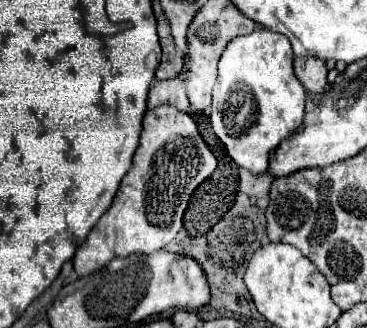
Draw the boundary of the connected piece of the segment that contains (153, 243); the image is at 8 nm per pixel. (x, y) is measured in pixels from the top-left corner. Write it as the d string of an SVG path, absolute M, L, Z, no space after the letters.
M159 105L145 113L141 143L133 155L133 167L123 177L113 205L79 245L73 265L79 277L87 277L115 257L131 253L155 253L169 245L183 227L183 213L191 193L217 169L217 159L199 135L189 113L171 105Z

